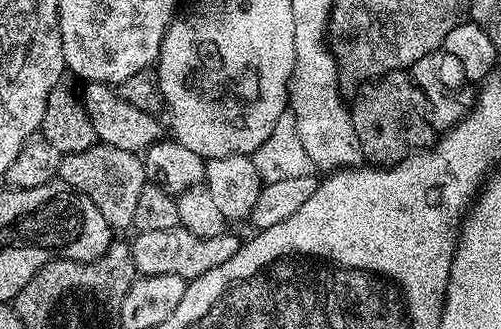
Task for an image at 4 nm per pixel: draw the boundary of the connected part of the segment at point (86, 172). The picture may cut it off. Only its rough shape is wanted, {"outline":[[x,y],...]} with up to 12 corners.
{"outline":[[102,144],[62,155],[57,178],[116,231],[148,185],[136,151]]}

